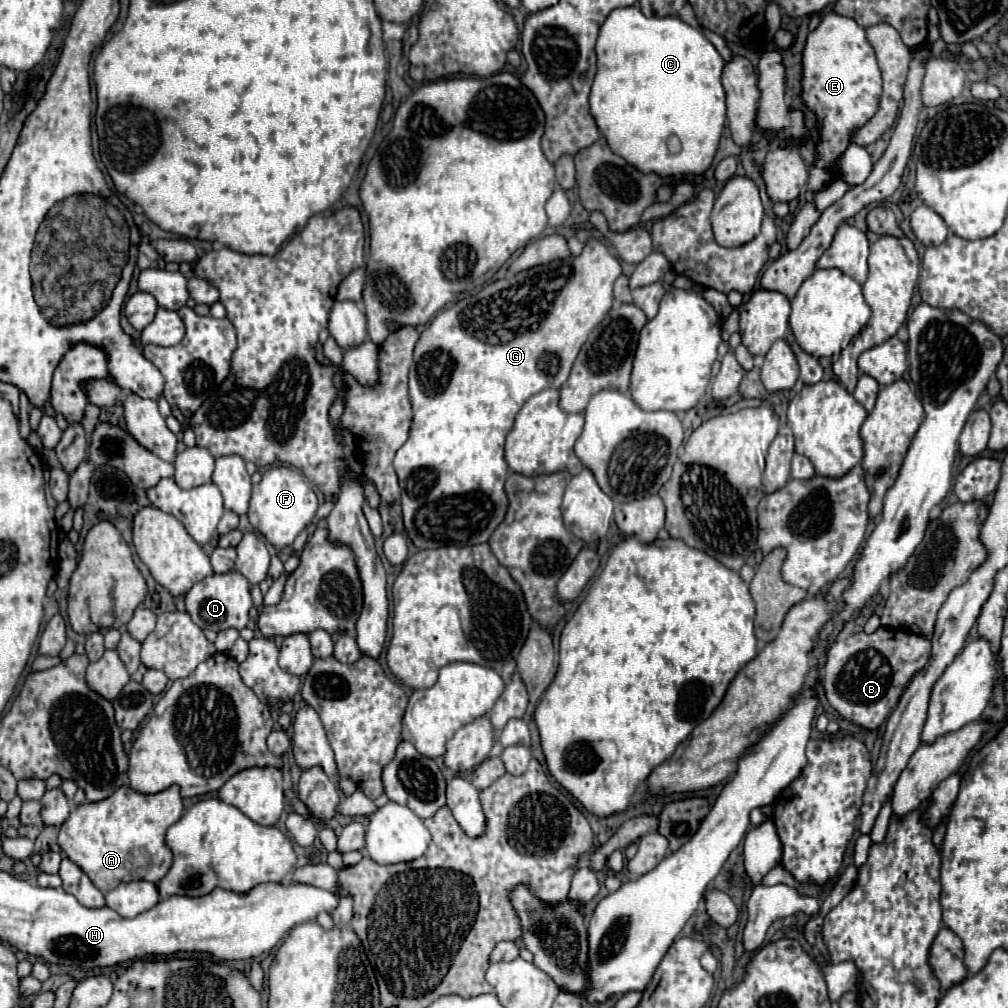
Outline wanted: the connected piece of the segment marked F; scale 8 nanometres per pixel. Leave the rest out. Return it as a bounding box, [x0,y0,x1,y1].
[248,467,318,549]

